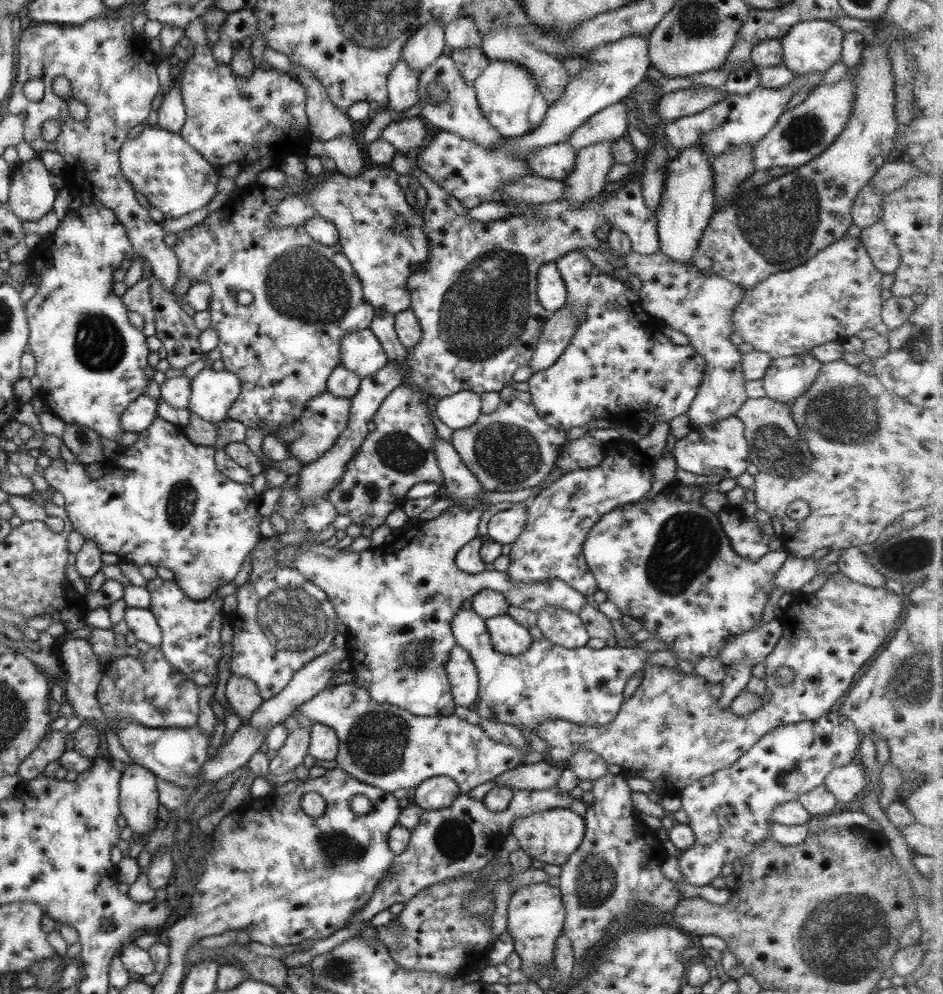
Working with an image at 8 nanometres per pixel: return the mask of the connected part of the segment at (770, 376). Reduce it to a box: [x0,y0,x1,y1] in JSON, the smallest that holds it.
[760,352,821,403]

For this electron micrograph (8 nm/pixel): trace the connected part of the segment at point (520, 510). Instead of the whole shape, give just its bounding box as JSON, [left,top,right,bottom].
[487,498,533,545]

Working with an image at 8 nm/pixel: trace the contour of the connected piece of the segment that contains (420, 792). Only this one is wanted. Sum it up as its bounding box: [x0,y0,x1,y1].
[413,776,459,811]

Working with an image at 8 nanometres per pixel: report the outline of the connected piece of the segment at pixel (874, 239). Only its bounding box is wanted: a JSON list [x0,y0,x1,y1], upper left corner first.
[858,220,899,274]

